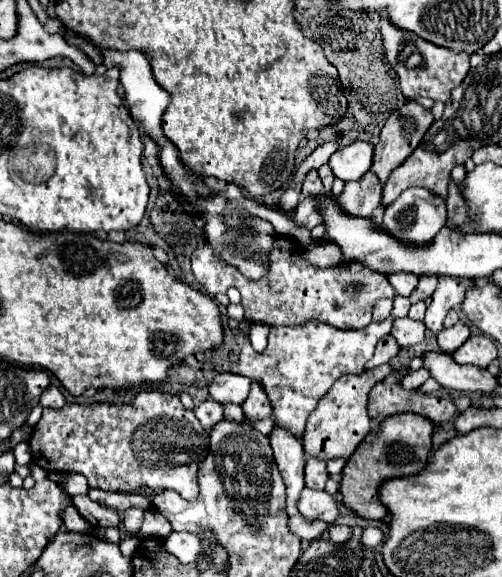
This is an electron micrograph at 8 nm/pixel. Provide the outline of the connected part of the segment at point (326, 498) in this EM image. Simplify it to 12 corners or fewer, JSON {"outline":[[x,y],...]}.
{"outline":[[304,488],[298,510],[308,520],[336,522],[338,502],[326,490]]}

